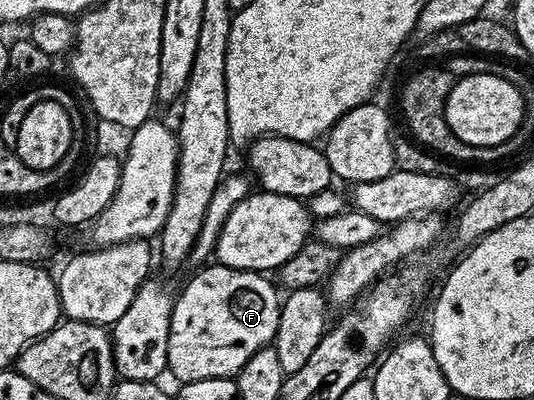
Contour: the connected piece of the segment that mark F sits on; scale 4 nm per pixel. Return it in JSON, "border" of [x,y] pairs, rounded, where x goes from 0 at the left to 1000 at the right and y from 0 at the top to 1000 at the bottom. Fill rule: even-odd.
{"border":[[[390,660],[369,675],[375,678],[346,710],[339,735],[328,738],[322,758],[315,925],[337,960],[388,945],[434,945],[457,918],[461,900],[468,900],[476,880],[496,873],[521,830],[528,745],[526,738],[517,738],[519,718],[509,718],[494,698],[500,693],[493,683],[478,675],[440,675],[410,660]]]}

